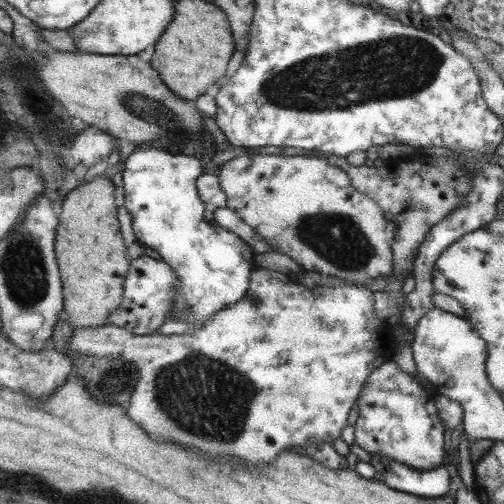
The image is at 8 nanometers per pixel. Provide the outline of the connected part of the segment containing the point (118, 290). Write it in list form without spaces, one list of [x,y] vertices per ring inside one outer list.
[[[100,175],[89,183],[71,189],[60,203],[58,225],[55,229],[54,255],[62,282],[62,313],[70,329],[99,328],[108,324],[109,315],[121,304],[124,280],[129,261],[119,233],[112,182]]]

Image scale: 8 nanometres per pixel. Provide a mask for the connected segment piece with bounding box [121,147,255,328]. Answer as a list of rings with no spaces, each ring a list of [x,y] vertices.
[[[153,147],[149,148],[141,148],[137,151],[132,151],[125,158],[125,168],[123,168],[122,176],[121,176],[121,184],[123,184],[123,206],[126,208],[129,216],[131,216],[131,226],[133,230],[133,234],[135,236],[135,240],[140,242],[144,247],[152,248],[156,250],[160,256],[160,259],[163,262],[166,262],[171,268],[175,271],[177,275],[178,282],[176,282],[176,286],[174,286],[175,296],[174,296],[174,304],[169,306],[169,313],[165,315],[165,318],[173,312],[173,314],[177,314],[179,319],[183,319],[186,323],[193,325],[194,328],[201,326],[204,324],[205,319],[211,318],[213,314],[217,313],[217,310],[221,310],[221,307],[228,305],[229,303],[237,302],[238,298],[241,298],[241,295],[245,292],[249,273],[253,268],[253,252],[249,248],[248,244],[245,244],[238,236],[235,236],[232,232],[225,230],[214,224],[210,225],[210,222],[203,221],[203,203],[198,199],[197,191],[195,191],[195,182],[197,178],[202,174],[203,168],[201,168],[201,164],[198,159],[191,155],[184,154],[167,154],[167,152],[162,150],[157,150]]]

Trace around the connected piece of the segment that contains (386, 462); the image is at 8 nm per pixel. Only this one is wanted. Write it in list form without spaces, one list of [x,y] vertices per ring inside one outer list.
[[[378,454],[371,455],[368,463],[393,490],[423,498],[443,497],[449,490],[449,474],[443,465],[419,470]]]

